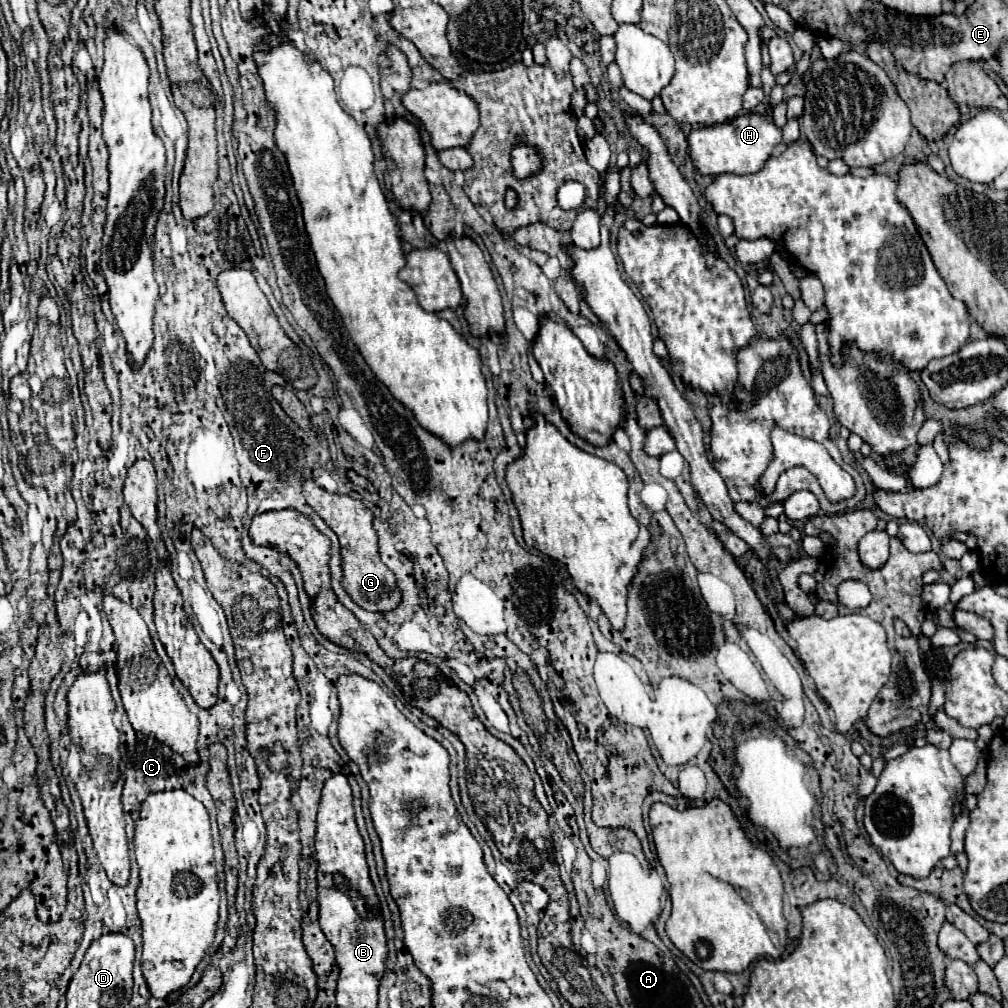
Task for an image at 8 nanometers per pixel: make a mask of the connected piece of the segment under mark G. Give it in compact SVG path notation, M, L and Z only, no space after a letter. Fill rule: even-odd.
M312 479L302 483L302 493L308 505L324 519L324 523L338 535L340 555L342 555L342 587L352 597L356 605L366 611L390 611L400 603L400 591L396 587L394 573L378 557L378 537L372 529L372 511L358 499L342 493L328 493L318 487Z

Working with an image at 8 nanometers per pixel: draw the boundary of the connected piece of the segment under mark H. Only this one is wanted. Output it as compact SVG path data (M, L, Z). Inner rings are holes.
M746 113L722 125L696 127L690 131L686 141L688 141L690 159L700 175L712 175L712 177L722 173L744 175L744 173L756 173L762 169L766 159L772 155L774 147L782 141L782 133L764 115Z

